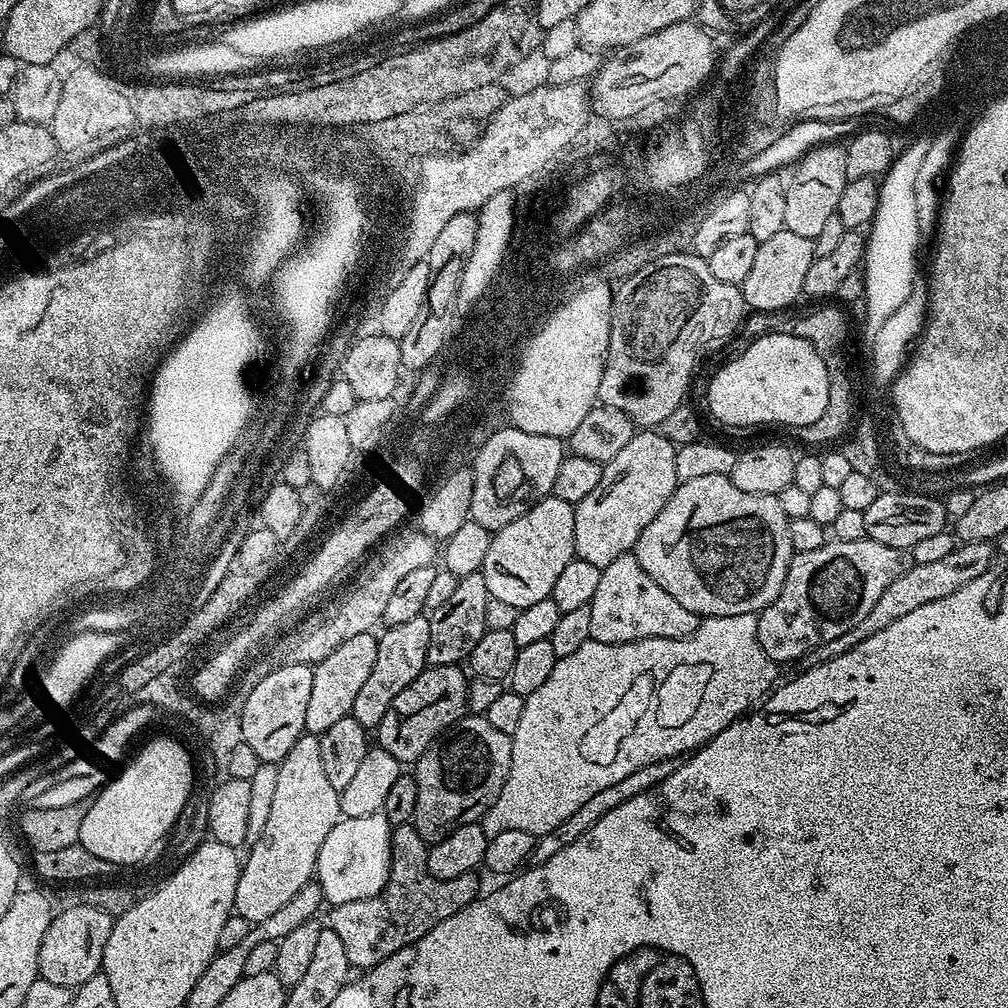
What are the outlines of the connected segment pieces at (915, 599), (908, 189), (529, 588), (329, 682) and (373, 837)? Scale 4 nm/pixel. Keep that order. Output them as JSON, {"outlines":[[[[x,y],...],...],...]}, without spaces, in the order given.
{"outlines":[[[[989,542],[961,543],[950,551],[950,554],[944,555],[943,559],[921,565],[913,563],[905,567],[904,571],[898,574],[898,578],[894,578],[894,582],[890,582],[890,586],[882,590],[878,602],[874,602],[870,614],[866,614],[862,622],[846,630],[846,634],[838,634],[838,638],[830,638],[830,642],[810,650],[802,657],[803,663],[811,666],[826,662],[830,658],[838,658],[838,654],[846,654],[846,650],[858,646],[858,642],[866,642],[870,634],[878,634],[878,630],[886,630],[886,626],[891,626],[894,622],[898,622],[898,618],[918,610],[918,606],[926,606],[926,602],[938,602],[938,598],[946,598],[949,594],[954,594],[954,590],[962,590],[966,582],[974,582],[978,574],[986,574],[986,570],[992,567],[994,563],[992,552],[994,556],[993,545]]],[[[912,145],[906,152],[893,159],[888,171],[880,180],[878,210],[872,219],[866,236],[864,250],[864,328],[867,335],[877,334],[878,328],[894,310],[904,302],[918,276],[916,271],[916,247],[922,244],[918,234],[916,202],[914,202],[914,181],[917,179],[918,162],[922,152],[918,145]]],[[[550,495],[526,510],[522,518],[514,518],[510,526],[502,526],[493,532],[490,550],[486,550],[486,562],[482,569],[489,597],[498,602],[507,602],[509,606],[518,609],[549,599],[558,574],[562,574],[562,569],[576,554],[575,513],[573,504]]],[[[363,632],[354,634],[354,638],[346,638],[338,650],[312,668],[314,686],[310,686],[310,703],[306,706],[305,733],[325,732],[334,726],[334,722],[351,716],[354,698],[358,698],[358,690],[362,690],[370,670],[374,670],[374,658],[378,658],[378,639],[372,632]]],[[[375,812],[366,818],[341,818],[326,834],[326,842],[318,850],[314,880],[329,905],[374,898],[386,886],[392,861],[392,829],[384,813]]]]}

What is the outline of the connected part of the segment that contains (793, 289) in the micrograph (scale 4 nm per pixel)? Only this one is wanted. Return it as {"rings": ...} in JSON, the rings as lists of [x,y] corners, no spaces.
{"rings":[[[785,230],[774,234],[774,238],[760,241],[758,254],[750,266],[750,275],[742,286],[745,305],[760,314],[769,314],[768,312],[776,312],[779,308],[790,307],[796,299],[801,299],[806,270],[810,270],[816,257],[814,241],[802,238],[802,234]]]}

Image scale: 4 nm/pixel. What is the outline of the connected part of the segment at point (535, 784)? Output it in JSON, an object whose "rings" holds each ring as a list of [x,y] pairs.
{"rings":[[[755,612],[734,614],[733,616],[710,616],[701,619],[694,634],[683,636],[680,640],[650,638],[649,640],[635,640],[629,644],[603,644],[591,639],[582,642],[582,646],[578,646],[578,650],[574,650],[574,654],[559,657],[554,670],[550,670],[550,678],[546,678],[546,683],[538,686],[538,690],[534,690],[534,694],[524,697],[522,719],[518,722],[518,730],[514,730],[514,734],[511,736],[510,774],[506,778],[506,786],[502,786],[502,794],[498,794],[494,806],[490,806],[482,817],[485,834],[490,837],[494,834],[502,834],[502,830],[526,830],[537,838],[544,836],[548,831],[554,830],[556,826],[565,822],[566,818],[570,818],[570,814],[574,814],[574,810],[578,810],[578,806],[582,806],[582,802],[594,798],[594,794],[598,794],[598,790],[606,790],[606,786],[614,786],[614,782],[622,782],[622,778],[626,778],[626,774],[634,774],[634,770],[638,770],[642,766],[650,766],[650,762],[683,757],[699,748],[700,745],[714,739],[719,732],[726,730],[726,726],[730,726],[735,720],[739,720],[777,683],[778,665],[775,660],[768,657],[766,650],[762,650],[762,642],[758,642],[756,618],[757,613]]]}

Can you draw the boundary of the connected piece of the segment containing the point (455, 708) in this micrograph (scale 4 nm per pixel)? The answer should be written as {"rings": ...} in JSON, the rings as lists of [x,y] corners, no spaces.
{"rings":[[[434,664],[425,667],[424,672],[418,674],[418,678],[414,678],[414,682],[410,682],[410,686],[406,686],[406,690],[402,690],[402,694],[398,694],[394,698],[394,702],[390,702],[390,710],[386,710],[382,722],[374,729],[375,739],[376,736],[380,739],[377,740],[379,747],[384,748],[386,754],[394,754],[394,758],[398,758],[401,765],[411,765],[420,759],[420,756],[435,740],[440,739],[449,728],[464,719],[468,707],[470,680],[468,676],[464,677],[462,669],[463,667],[454,664]]]}

